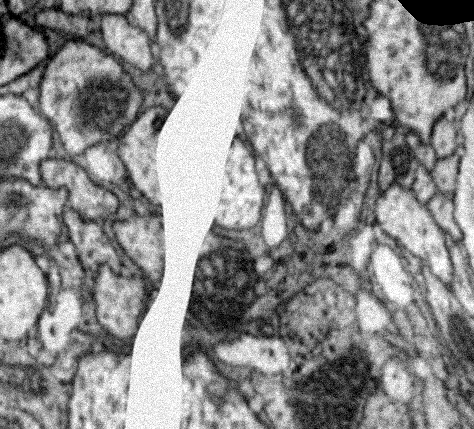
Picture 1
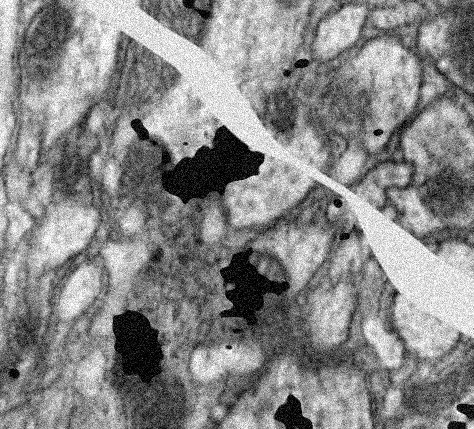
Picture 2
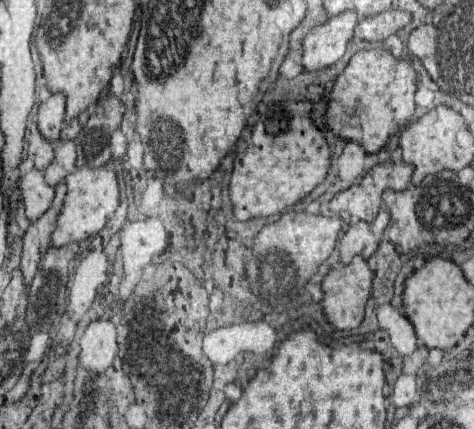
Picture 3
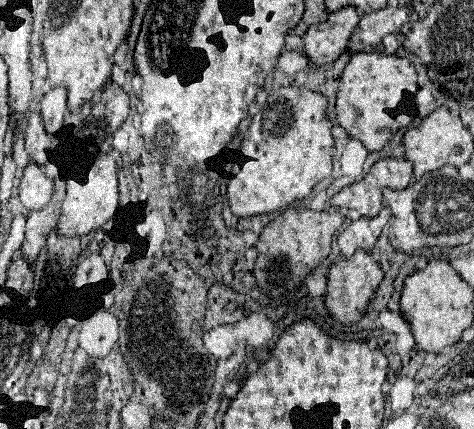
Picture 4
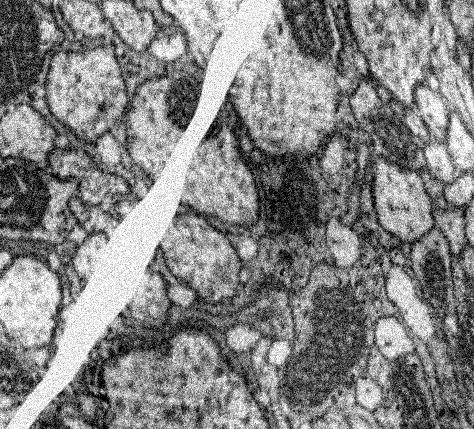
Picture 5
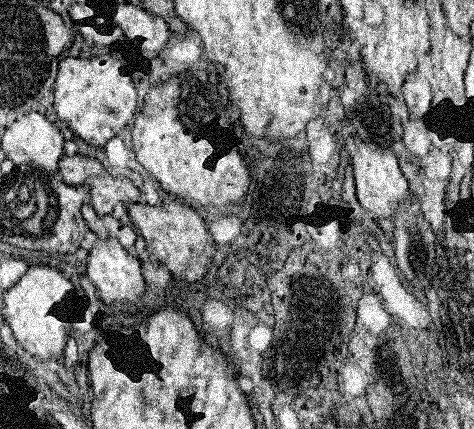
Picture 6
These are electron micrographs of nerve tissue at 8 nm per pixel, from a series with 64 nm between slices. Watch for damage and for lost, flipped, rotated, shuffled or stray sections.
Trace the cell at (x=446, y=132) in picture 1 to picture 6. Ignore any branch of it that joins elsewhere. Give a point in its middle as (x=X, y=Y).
(x=418, y=94)

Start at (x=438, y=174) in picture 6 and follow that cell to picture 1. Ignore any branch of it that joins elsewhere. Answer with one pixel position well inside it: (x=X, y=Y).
(x=441, y=207)

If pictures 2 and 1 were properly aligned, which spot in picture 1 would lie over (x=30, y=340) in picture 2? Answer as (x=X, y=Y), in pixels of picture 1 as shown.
(x=455, y=335)

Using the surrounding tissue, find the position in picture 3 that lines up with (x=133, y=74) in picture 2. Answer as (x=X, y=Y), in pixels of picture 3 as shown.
(x=145, y=61)

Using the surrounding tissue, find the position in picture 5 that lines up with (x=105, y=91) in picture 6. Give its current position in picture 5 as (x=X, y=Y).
(x=96, y=85)

